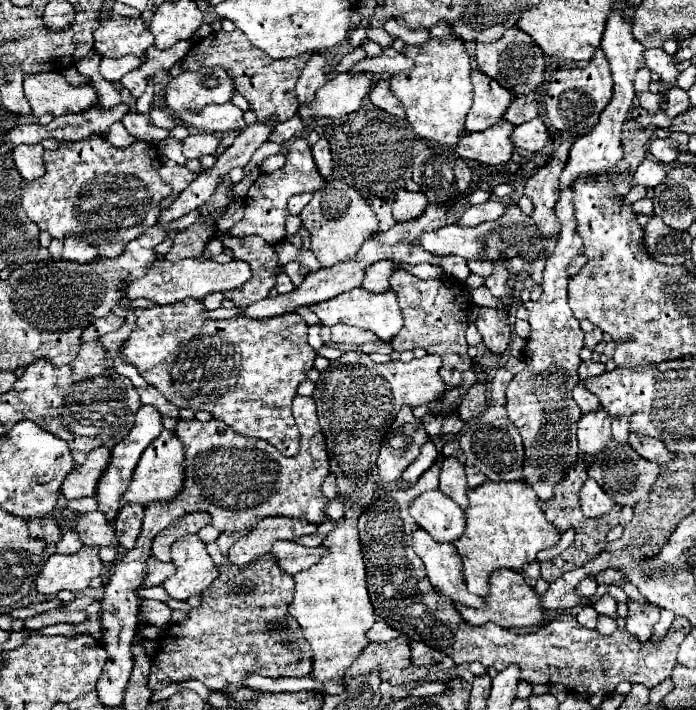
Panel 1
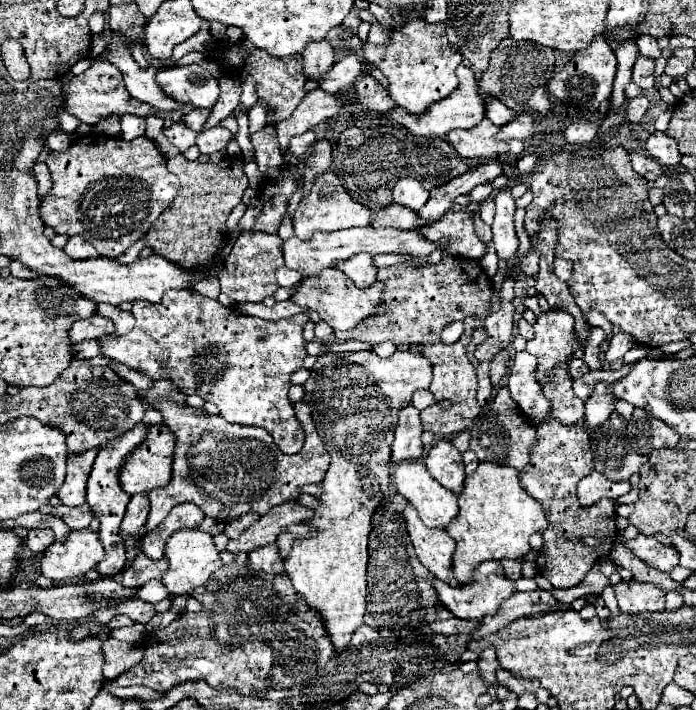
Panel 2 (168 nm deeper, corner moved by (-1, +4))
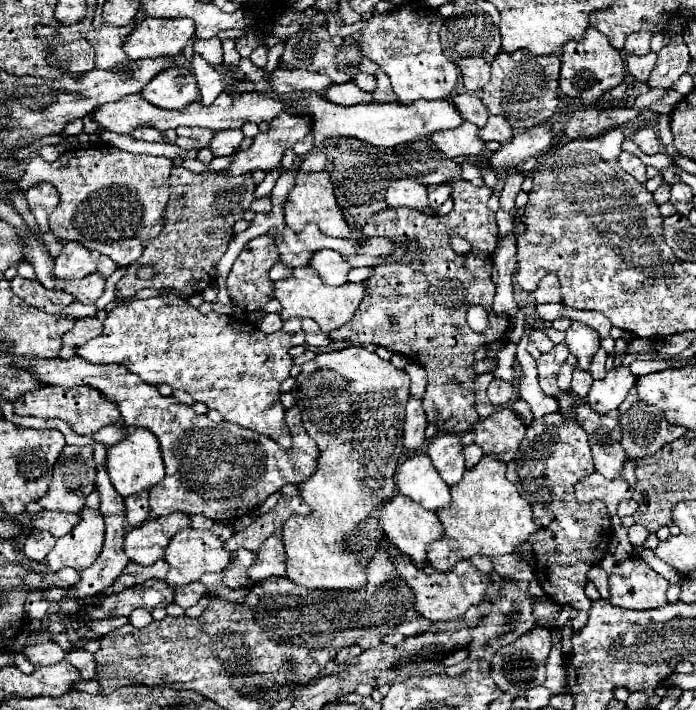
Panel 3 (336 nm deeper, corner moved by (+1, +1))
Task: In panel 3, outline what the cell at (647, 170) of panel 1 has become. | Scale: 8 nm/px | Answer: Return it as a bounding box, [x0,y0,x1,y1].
[619,151,647,183]

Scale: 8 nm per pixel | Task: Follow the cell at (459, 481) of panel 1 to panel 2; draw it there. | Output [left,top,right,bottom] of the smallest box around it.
[425,438,465,494]

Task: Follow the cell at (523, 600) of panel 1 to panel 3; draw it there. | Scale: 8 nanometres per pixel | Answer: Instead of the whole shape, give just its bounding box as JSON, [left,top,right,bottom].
[389,545,491,621]

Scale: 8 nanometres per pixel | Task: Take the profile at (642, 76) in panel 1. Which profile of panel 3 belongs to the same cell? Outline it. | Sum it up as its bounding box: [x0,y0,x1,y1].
[627,51,657,85]

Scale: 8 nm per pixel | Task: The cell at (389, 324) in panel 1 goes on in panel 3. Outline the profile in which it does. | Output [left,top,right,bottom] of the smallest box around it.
[275,267,365,337]

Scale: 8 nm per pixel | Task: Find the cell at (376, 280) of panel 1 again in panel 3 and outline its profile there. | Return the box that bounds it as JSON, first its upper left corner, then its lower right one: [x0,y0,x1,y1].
[311,249,351,285]

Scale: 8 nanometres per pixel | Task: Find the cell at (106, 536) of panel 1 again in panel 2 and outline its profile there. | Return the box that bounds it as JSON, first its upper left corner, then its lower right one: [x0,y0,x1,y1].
[51,504,93,530]

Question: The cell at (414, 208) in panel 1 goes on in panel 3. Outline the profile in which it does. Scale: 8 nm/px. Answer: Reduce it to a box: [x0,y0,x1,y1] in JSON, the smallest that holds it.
[385,179,429,211]

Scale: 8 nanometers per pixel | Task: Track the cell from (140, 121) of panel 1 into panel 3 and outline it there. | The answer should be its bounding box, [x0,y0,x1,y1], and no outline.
[131,127,161,141]

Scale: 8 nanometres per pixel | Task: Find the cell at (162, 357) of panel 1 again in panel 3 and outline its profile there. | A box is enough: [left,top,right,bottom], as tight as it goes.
[77,295,293,449]

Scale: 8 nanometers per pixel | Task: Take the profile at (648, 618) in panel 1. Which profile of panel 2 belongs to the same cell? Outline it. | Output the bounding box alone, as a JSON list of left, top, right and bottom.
[613,580,665,612]

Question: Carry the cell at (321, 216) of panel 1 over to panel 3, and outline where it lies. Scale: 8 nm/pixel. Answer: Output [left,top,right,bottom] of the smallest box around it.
[285,171,351,237]

